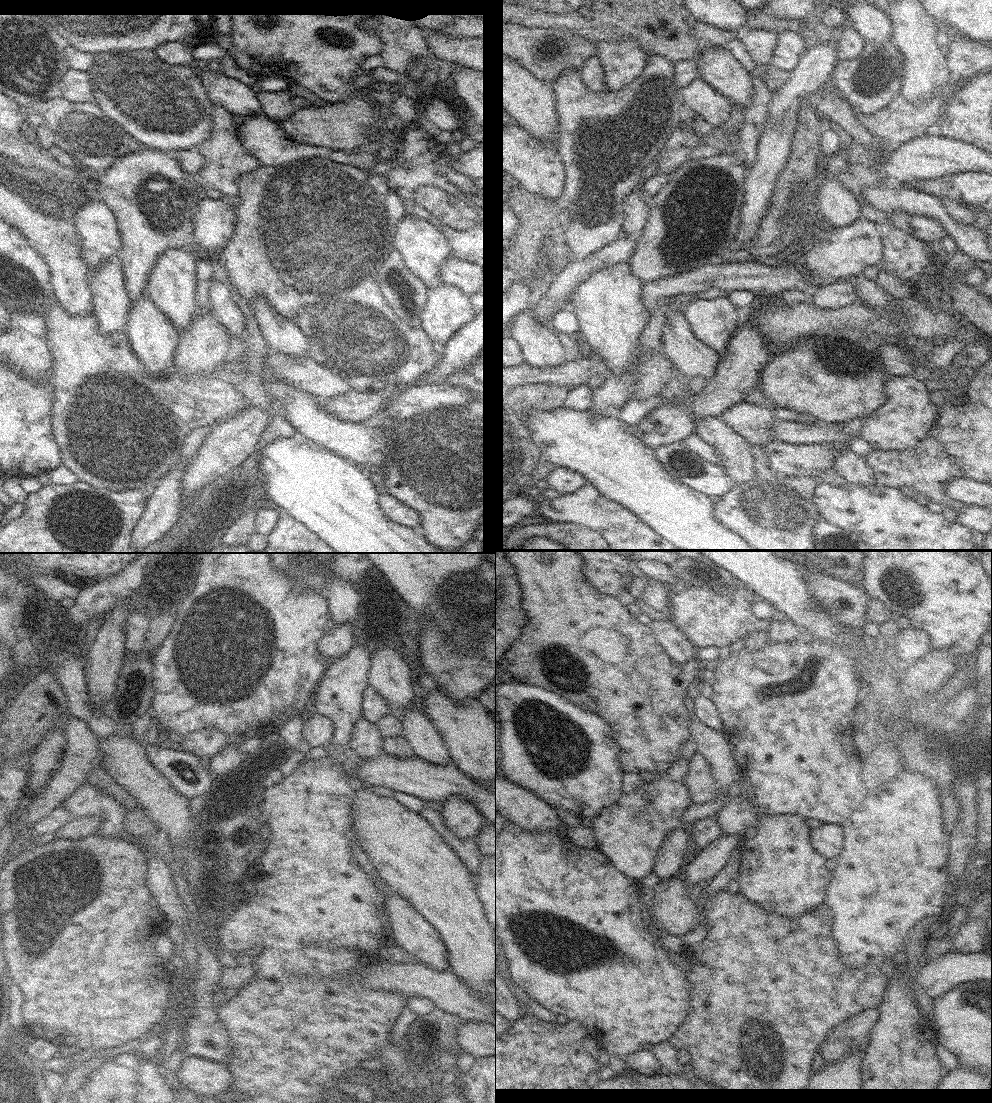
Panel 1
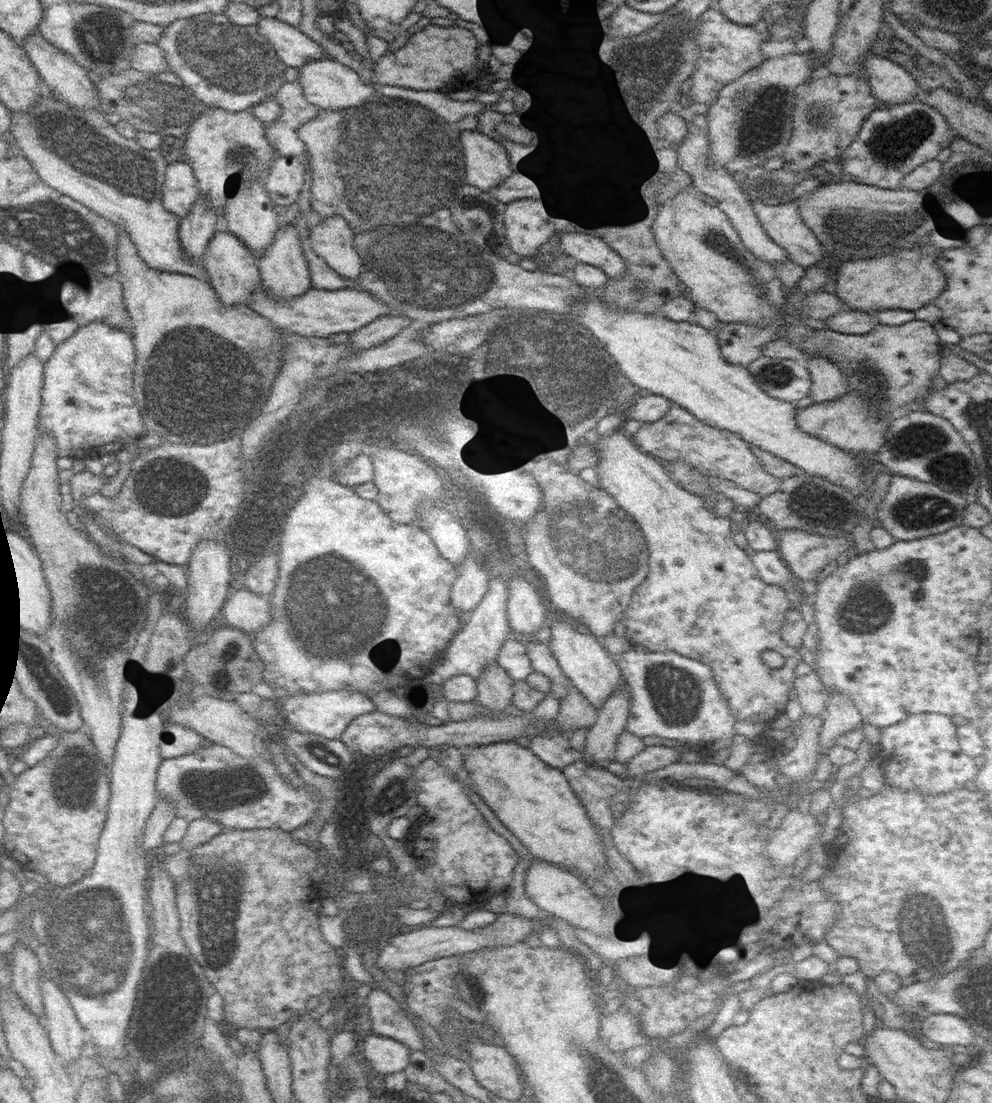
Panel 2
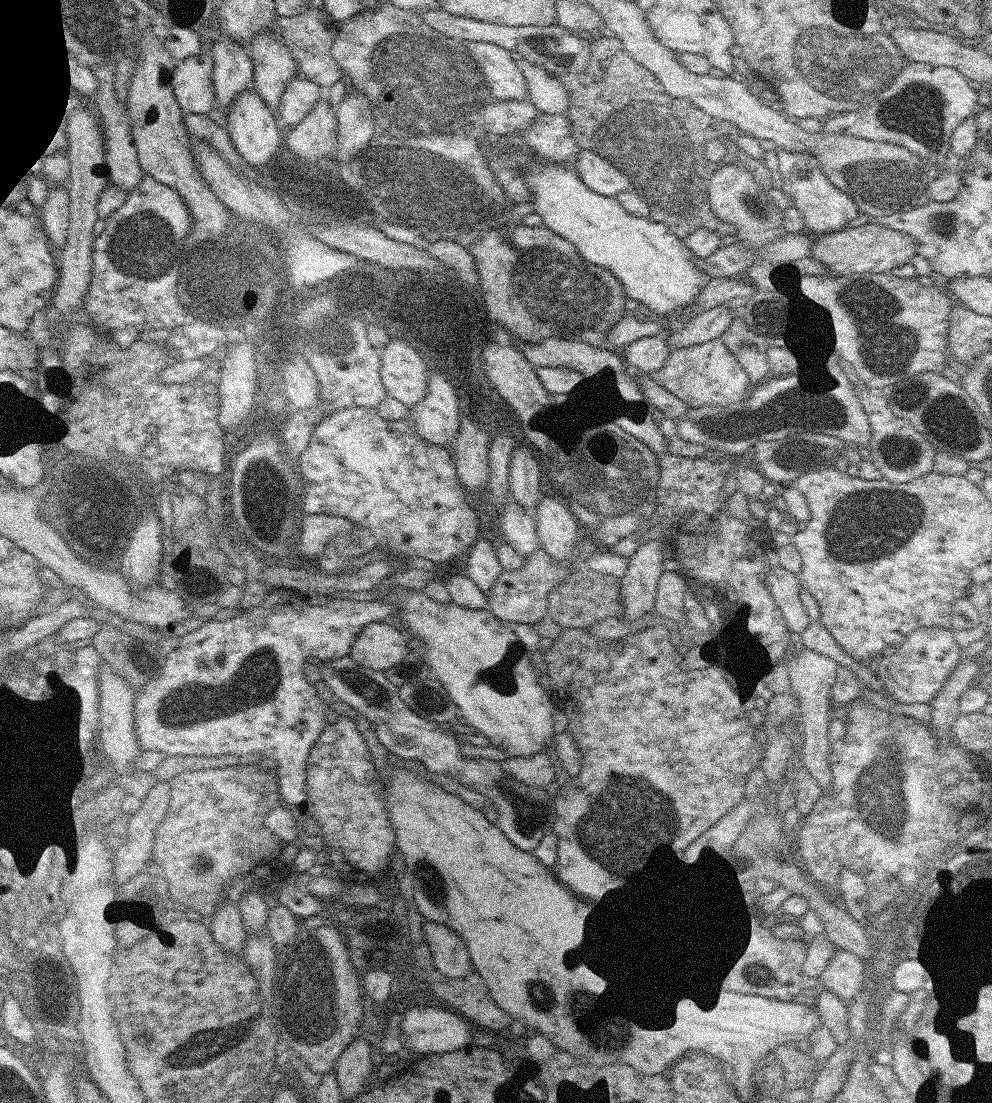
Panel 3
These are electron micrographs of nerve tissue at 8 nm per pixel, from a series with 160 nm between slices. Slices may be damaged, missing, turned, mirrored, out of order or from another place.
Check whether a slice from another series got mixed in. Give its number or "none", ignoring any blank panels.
none

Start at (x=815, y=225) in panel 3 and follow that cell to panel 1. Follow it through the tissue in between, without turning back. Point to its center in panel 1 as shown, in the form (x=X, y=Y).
(x=715, y=322)

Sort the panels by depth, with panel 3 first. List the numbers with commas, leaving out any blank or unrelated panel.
3, 2, 1

